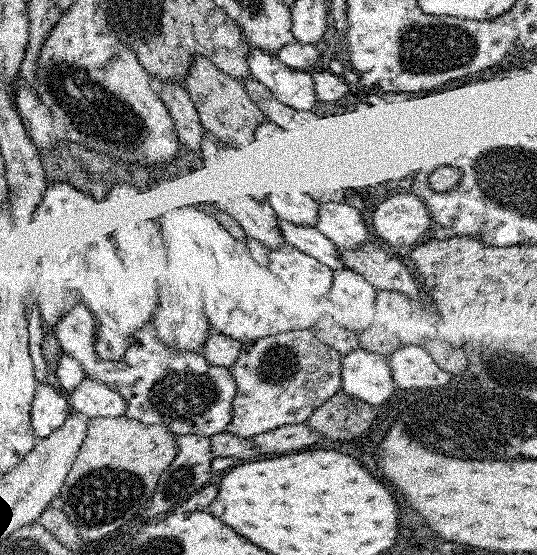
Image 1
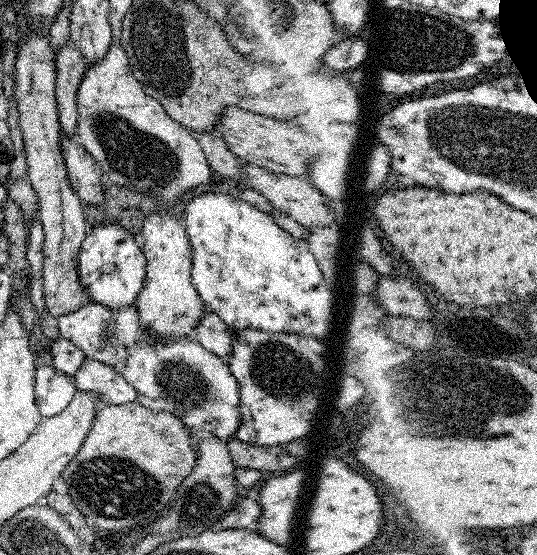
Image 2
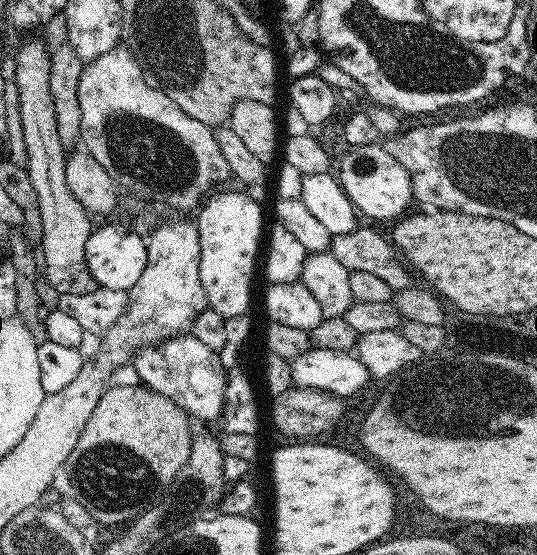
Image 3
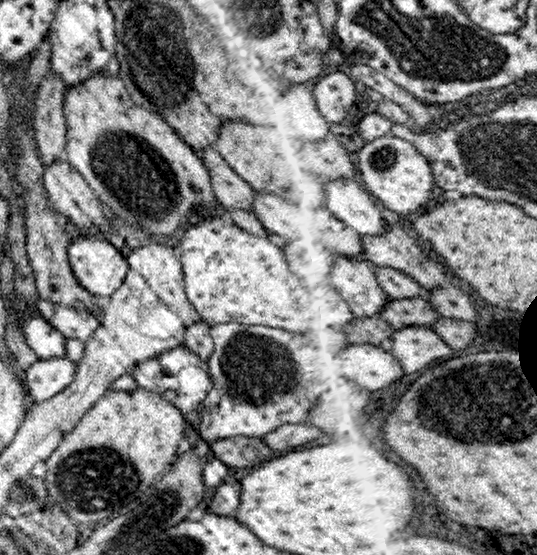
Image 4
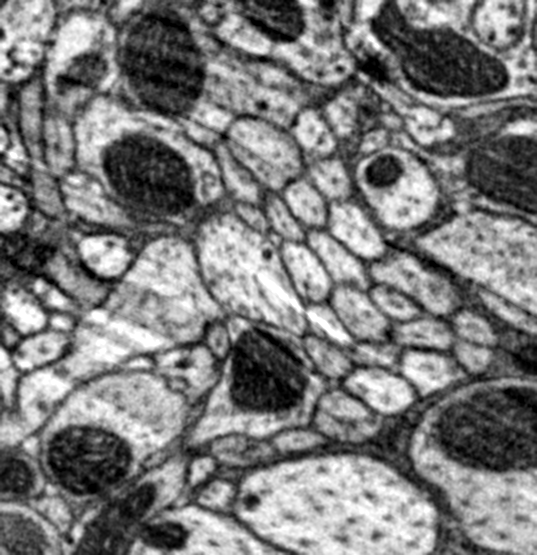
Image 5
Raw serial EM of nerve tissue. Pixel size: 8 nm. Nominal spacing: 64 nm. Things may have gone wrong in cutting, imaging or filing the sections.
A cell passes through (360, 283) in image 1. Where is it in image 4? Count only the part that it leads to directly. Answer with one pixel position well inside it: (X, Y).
(355, 279)

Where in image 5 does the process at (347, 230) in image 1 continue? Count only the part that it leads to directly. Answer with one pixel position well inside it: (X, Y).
(345, 223)

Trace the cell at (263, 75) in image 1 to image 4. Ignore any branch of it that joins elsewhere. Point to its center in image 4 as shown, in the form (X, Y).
(293, 114)

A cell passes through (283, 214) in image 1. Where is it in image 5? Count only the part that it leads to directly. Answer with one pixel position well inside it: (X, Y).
(300, 198)

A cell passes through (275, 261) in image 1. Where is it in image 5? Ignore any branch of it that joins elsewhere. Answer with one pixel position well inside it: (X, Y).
(309, 278)

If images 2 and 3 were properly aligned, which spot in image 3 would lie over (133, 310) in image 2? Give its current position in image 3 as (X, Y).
(134, 297)

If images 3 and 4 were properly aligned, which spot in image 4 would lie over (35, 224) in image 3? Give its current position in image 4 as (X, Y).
(15, 219)

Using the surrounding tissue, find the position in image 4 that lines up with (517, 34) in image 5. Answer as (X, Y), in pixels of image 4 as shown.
(518, 16)

